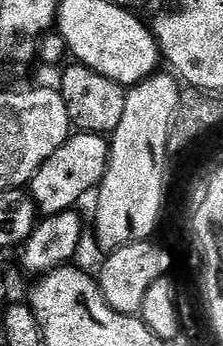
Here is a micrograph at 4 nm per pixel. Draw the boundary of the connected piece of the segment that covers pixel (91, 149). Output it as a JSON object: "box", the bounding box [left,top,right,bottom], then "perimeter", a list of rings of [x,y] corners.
{"box":[28,131,110,217],"perimeter":[[[75,131],[40,170],[30,179],[28,185],[29,199],[33,200],[35,209],[43,217],[55,216],[61,212],[71,211],[81,196],[95,191],[102,183],[106,167],[110,161],[110,141],[97,132]]]}

